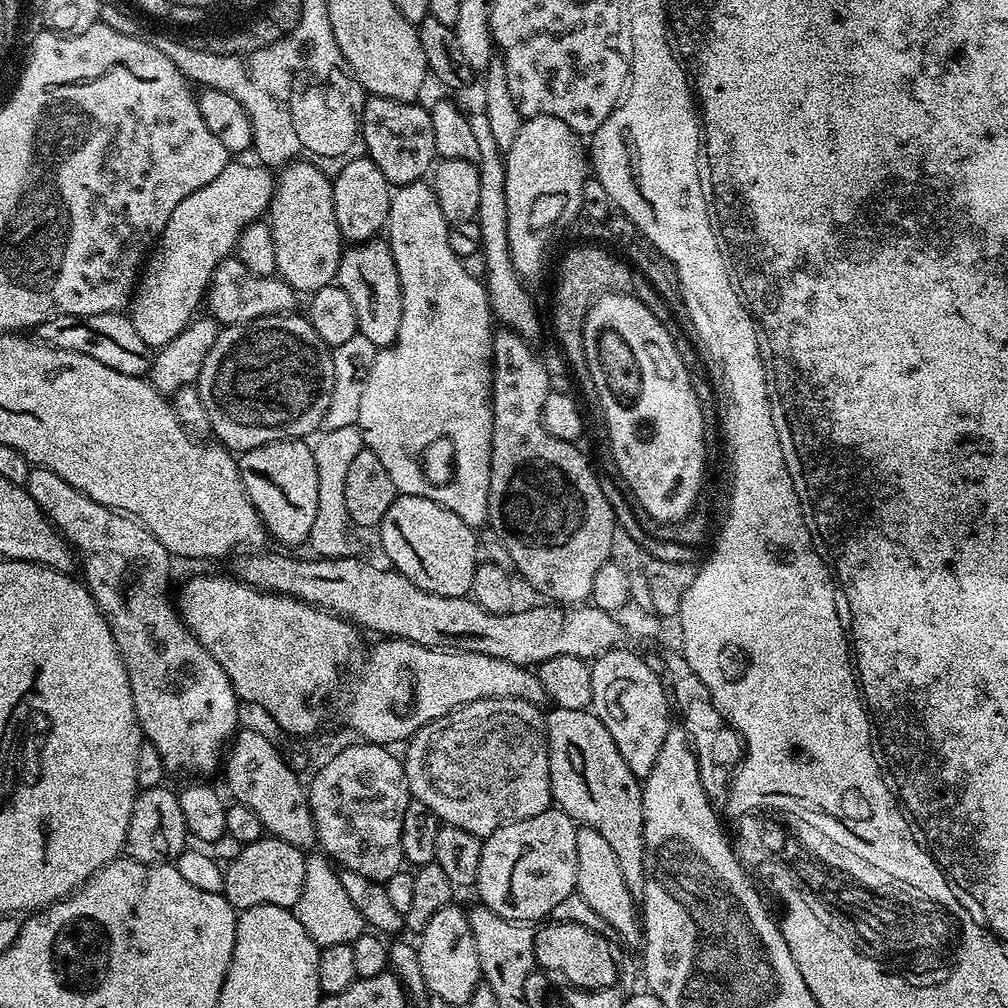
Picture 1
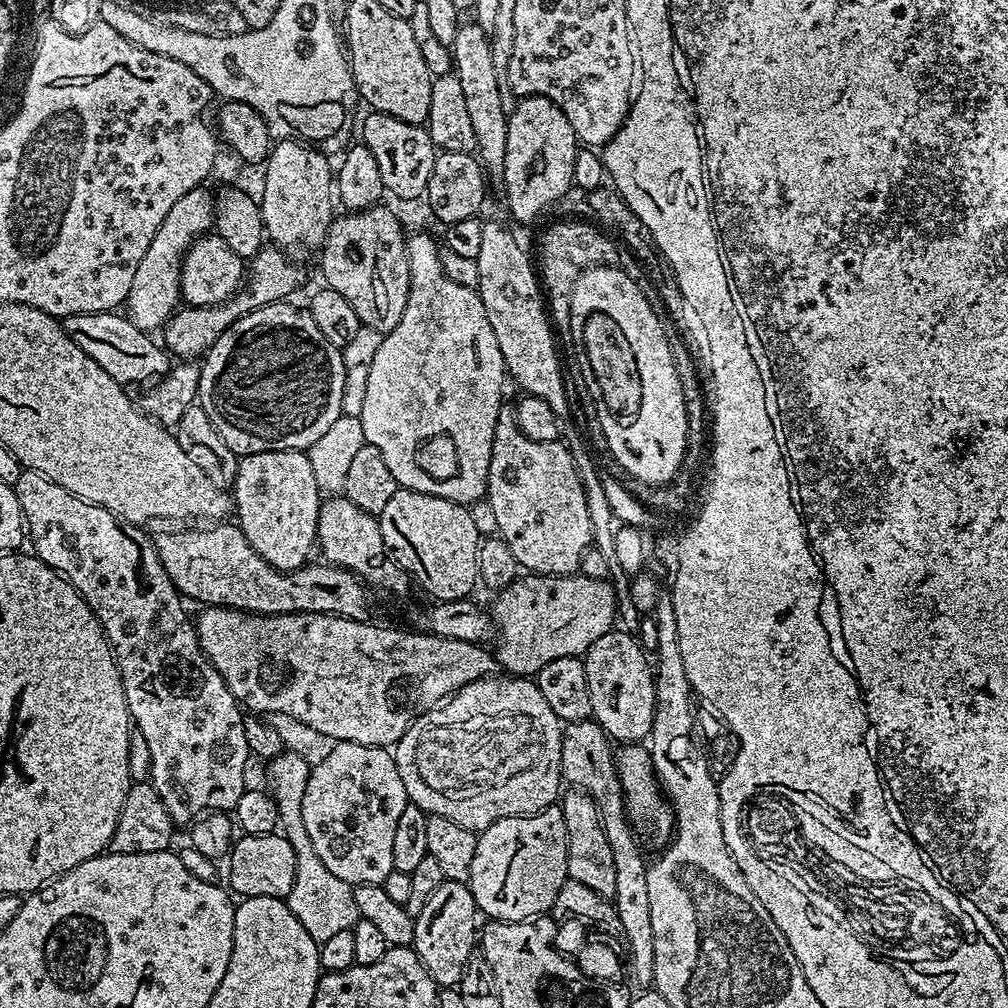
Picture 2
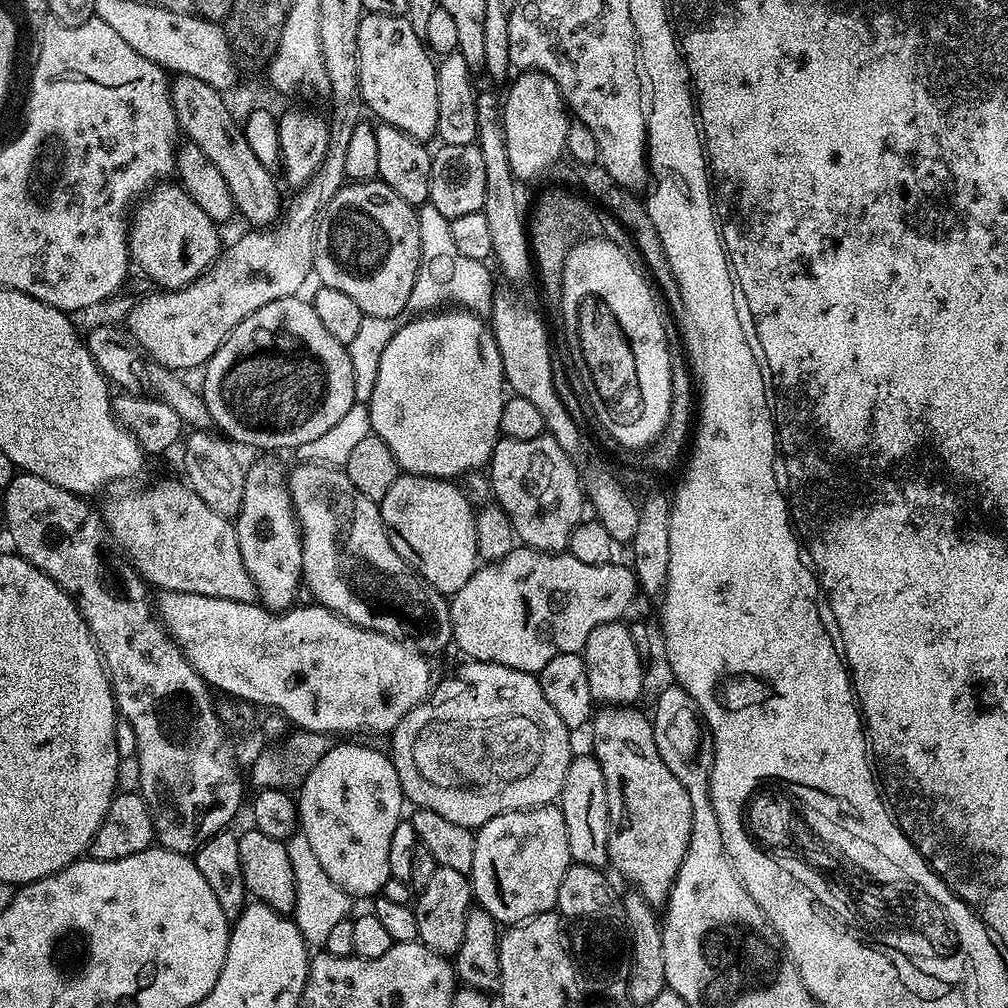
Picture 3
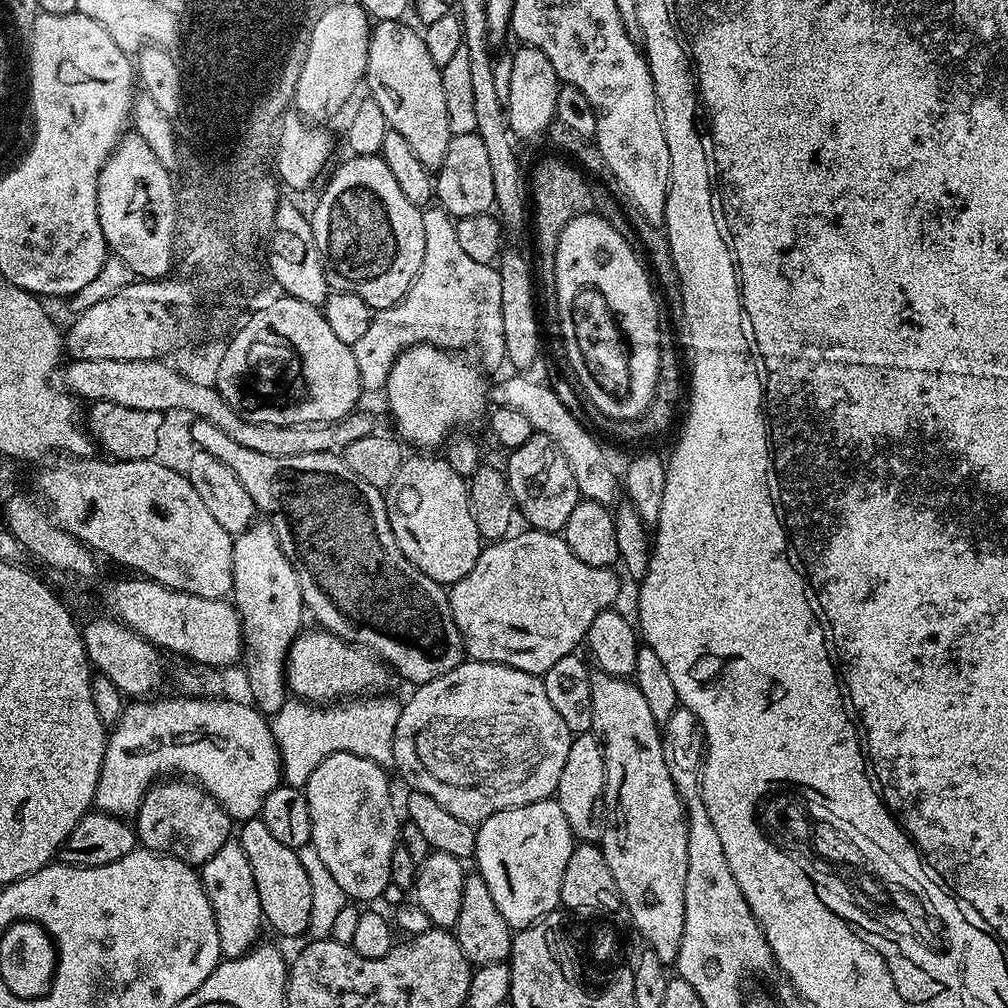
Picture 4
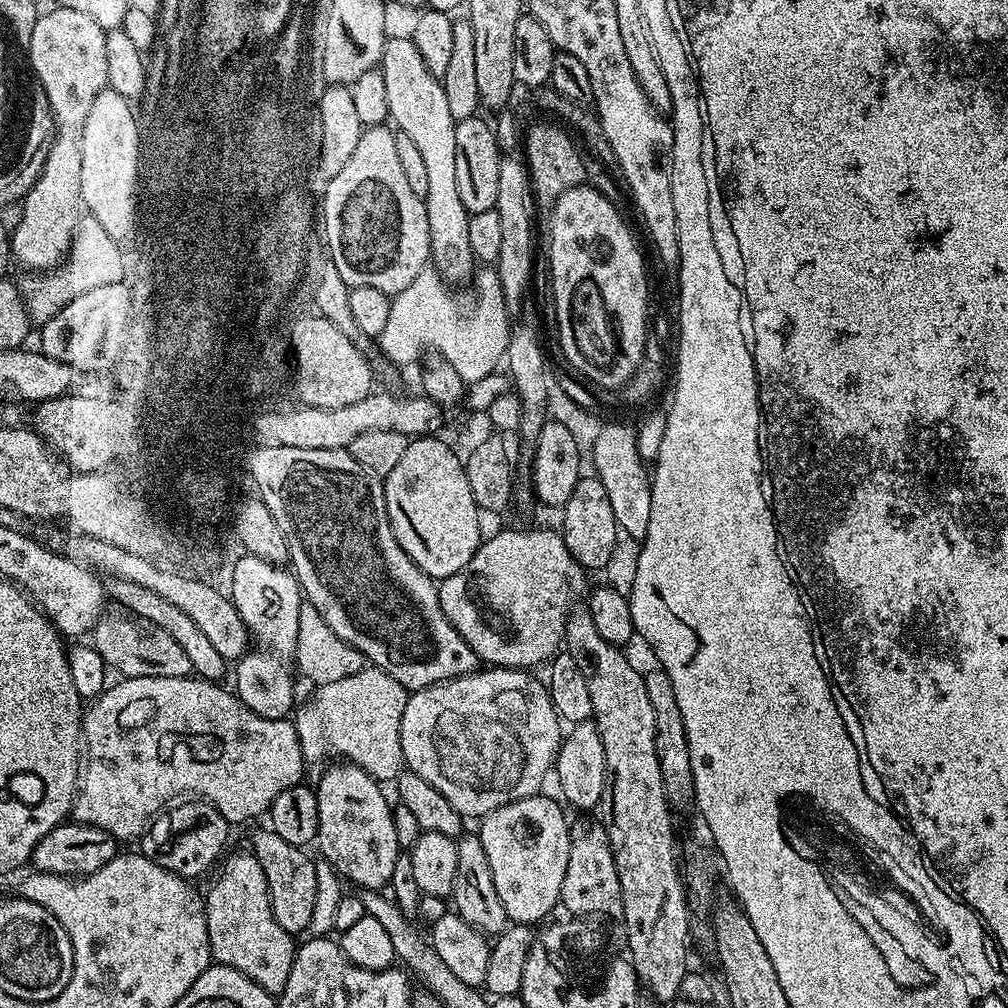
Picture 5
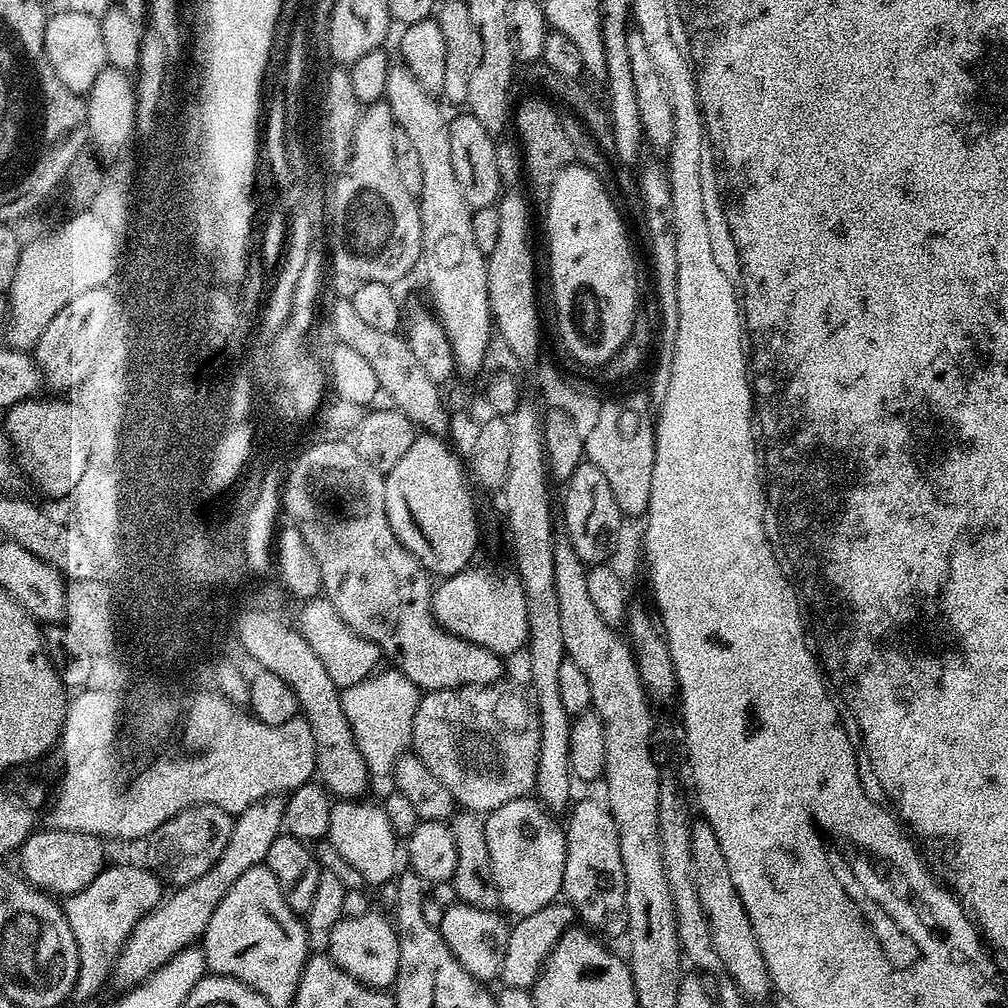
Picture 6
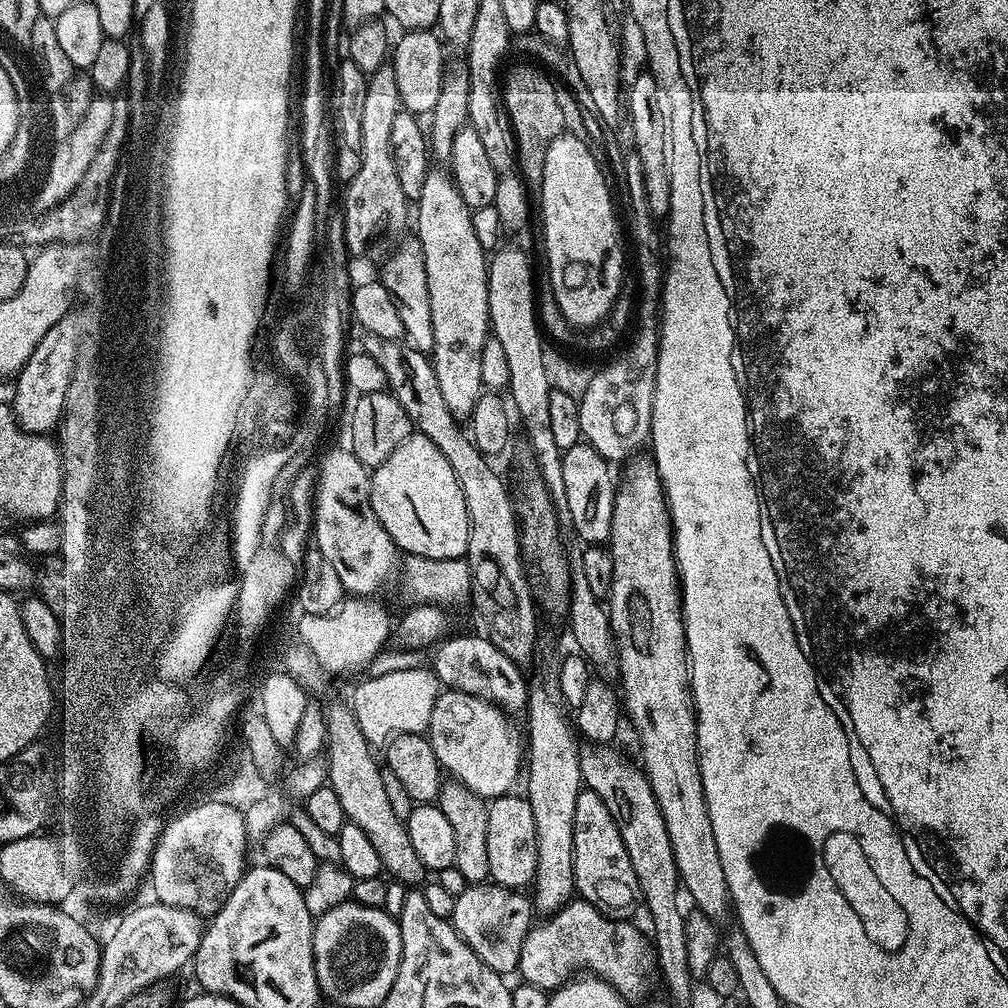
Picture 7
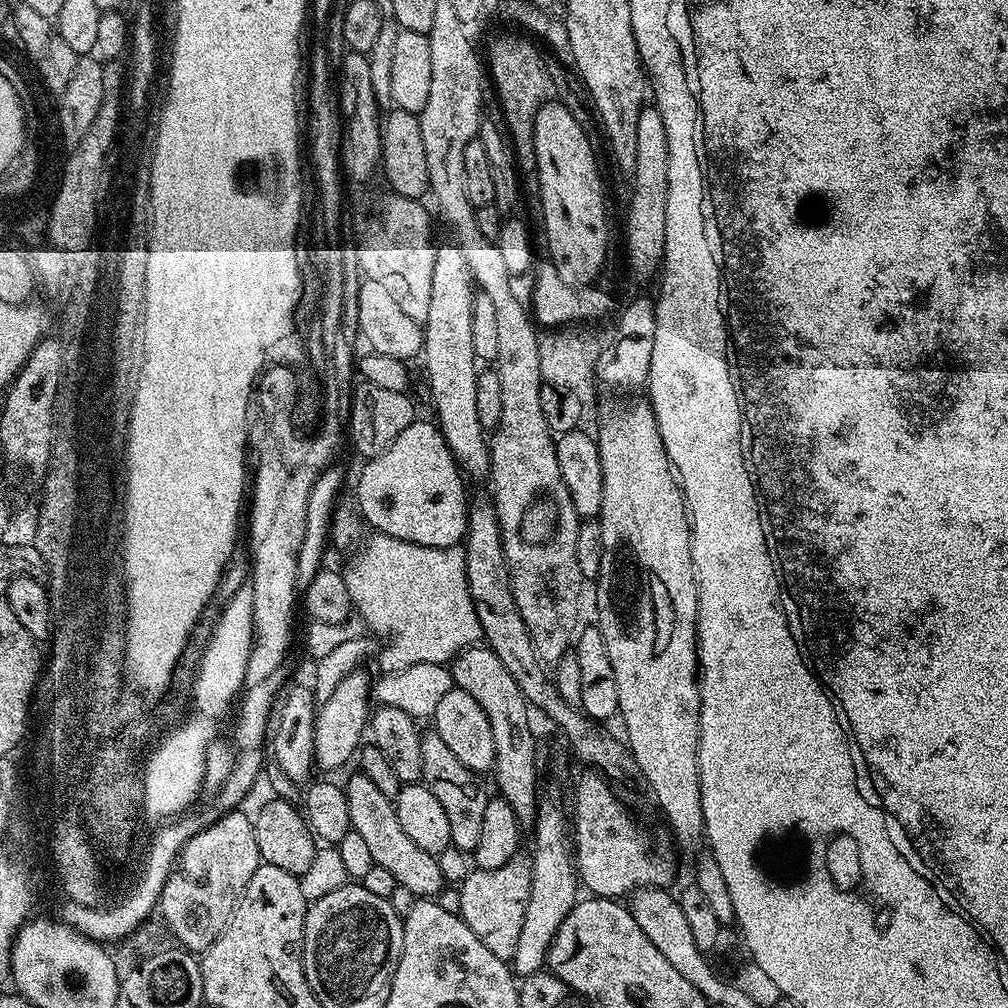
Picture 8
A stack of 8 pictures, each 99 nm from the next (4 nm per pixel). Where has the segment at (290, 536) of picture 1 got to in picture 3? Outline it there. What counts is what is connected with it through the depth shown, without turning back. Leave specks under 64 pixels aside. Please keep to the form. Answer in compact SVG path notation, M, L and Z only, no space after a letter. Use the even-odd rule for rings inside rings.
M260 460L257 464L248 464L245 478L245 494L242 495L240 511L234 517L236 541L242 554L242 562L256 583L259 603L272 612L285 611L297 603L296 591L301 591L302 542L300 524L296 521L296 512L292 508L292 499L286 487L286 468L276 460Z

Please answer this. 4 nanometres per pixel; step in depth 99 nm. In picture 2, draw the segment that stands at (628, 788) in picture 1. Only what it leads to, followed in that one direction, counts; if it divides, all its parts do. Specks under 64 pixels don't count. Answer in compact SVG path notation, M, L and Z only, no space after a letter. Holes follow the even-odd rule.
M589 718L580 720L576 724L569 724L564 728L564 741L562 742L562 770L561 777L568 780L573 789L586 792L593 796L596 803L600 806L600 821L604 824L606 838L614 850L614 871L615 881L614 890L616 891L610 897L616 906L618 922L620 923L619 931L624 932L628 939L628 958L626 954L626 964L630 969L632 967L632 980L644 990L653 987L652 979L654 978L654 929L650 922L650 890L646 887L646 878L648 877L649 861L644 860L644 852L640 849L640 844L636 841L637 833L634 831L624 810L624 796L620 793L620 779L616 773L616 761L614 759L614 748L610 743L610 737L595 720Z

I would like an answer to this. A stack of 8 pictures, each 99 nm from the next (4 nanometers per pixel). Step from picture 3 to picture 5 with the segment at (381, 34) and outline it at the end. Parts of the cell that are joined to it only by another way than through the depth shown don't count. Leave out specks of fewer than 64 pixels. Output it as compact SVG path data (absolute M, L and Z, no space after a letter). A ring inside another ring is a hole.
M407 35L385 39L384 55L381 56L379 67L384 73L386 82L386 102L391 123L397 129L410 134L414 147L422 153L426 165L428 192L423 196L426 206L426 218L430 218L430 257L431 267L435 268L449 285L457 286L463 280L471 281L478 268L478 261L470 246L470 217L466 206L462 206L462 197L458 194L458 174L454 170L456 147L454 146L454 130L456 121L450 114L450 106L446 103L444 85L430 70L426 70L426 62L422 62L422 54L418 54L418 46Z

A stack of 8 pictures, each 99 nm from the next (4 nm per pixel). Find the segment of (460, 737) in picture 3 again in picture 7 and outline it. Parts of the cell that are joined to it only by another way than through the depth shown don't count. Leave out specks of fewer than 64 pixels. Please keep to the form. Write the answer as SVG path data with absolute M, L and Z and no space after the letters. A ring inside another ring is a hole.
M441 691L430 714L427 737L441 769L485 798L506 796L522 776L522 740L512 733L503 708L465 692Z

